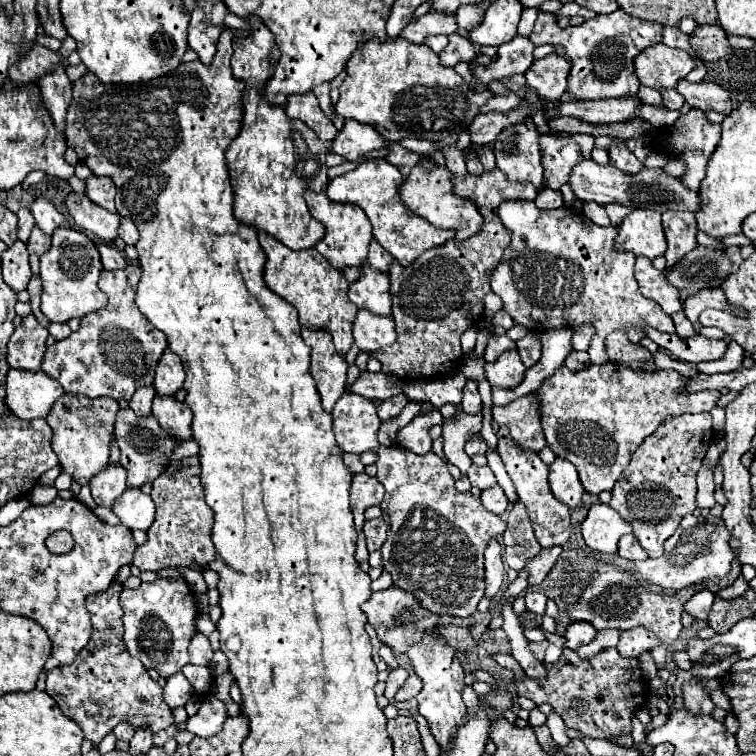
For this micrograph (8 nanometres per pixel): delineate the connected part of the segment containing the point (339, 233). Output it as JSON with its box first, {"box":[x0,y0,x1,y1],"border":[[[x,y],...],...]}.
{"box":[303,190,373,270],"border":[[[307,190],[303,194],[309,212],[315,220],[319,220],[325,226],[325,236],[315,244],[317,252],[321,256],[325,256],[337,270],[343,270],[345,266],[361,266],[367,260],[367,252],[369,252],[369,242],[373,238],[371,234],[371,222],[365,216],[365,212],[359,206],[347,204],[347,202],[333,202],[327,198],[325,190],[321,192],[313,192]]]}

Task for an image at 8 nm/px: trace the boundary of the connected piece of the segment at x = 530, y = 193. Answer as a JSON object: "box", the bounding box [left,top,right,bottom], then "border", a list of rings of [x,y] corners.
{"box":[371,168,539,378],"border":[[[499,168],[479,176],[453,174],[455,194],[473,200],[485,222],[477,236],[463,242],[451,240],[435,250],[421,254],[411,266],[393,262],[389,268],[393,320],[397,326],[397,340],[391,346],[375,350],[371,356],[381,362],[381,372],[397,378],[409,378],[417,372],[433,376],[437,368],[453,368],[461,360],[461,334],[479,322],[483,314],[483,296],[489,292],[489,278],[497,268],[503,250],[511,244],[511,232],[501,224],[497,208],[503,200],[529,198],[535,200],[539,188],[529,182],[509,182]]]}

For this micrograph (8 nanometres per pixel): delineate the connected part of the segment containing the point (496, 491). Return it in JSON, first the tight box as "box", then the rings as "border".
{"box":[481,484,509,516],"border":[[[499,484],[483,490],[481,492],[481,502],[489,512],[493,512],[497,516],[503,514],[507,510],[507,504],[509,504],[509,500],[507,500],[507,496],[505,496],[505,492],[503,492],[503,488]]]}

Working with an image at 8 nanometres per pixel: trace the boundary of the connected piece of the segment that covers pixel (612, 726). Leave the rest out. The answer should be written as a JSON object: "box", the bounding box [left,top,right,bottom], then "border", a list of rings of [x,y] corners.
{"box":[513,648,649,738],"border":[[[565,648],[555,664],[543,664],[547,668],[545,678],[525,676],[519,680],[513,676],[517,696],[529,698],[537,706],[543,702],[551,704],[553,712],[557,712],[569,728],[575,728],[587,738],[611,738],[611,734],[621,734],[623,730],[631,732],[631,716],[637,708],[645,706],[649,694],[637,660],[619,656],[617,648],[601,650],[593,658],[581,658],[577,652]]]}

